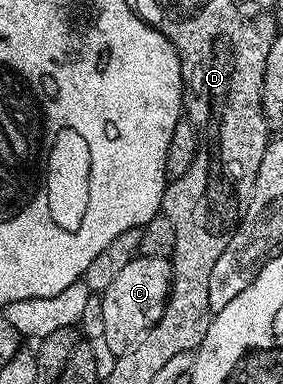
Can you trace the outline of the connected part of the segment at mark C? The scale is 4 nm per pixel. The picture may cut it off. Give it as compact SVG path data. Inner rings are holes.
M141 255L127 263L106 290L100 294L104 309L104 335L112 351L121 355L127 353L160 319L170 298L170 279L174 276L174 266L164 258L144 257Z

